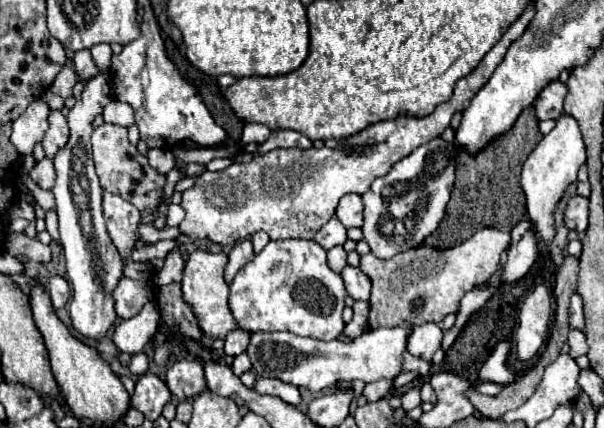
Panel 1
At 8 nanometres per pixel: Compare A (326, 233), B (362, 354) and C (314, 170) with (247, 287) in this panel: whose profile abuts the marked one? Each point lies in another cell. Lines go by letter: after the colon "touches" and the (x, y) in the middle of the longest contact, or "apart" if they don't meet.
A: touches (320, 244)
B: touches (297, 334)
C: touches (292, 237)

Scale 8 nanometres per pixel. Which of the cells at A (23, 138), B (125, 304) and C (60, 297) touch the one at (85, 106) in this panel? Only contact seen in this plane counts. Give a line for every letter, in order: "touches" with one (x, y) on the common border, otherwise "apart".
A: apart
B: touches (113, 298)
C: touches (71, 288)

